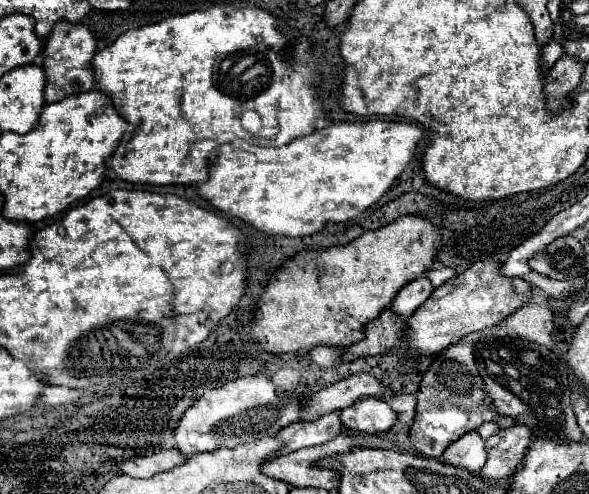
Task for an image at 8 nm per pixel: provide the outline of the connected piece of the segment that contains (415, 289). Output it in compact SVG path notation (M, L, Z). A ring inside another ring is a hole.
M417 277L413 281L407 283L407 287L403 287L395 299L391 301L391 305L387 309L391 309L393 313L399 313L401 317L409 317L413 315L413 311L417 307L423 305L423 301L429 299L429 295L433 293L433 285L427 277Z

